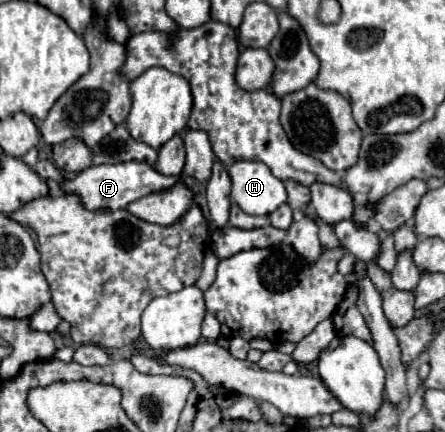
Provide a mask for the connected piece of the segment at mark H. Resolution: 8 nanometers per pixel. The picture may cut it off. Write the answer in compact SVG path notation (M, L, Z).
M236 161L228 167L232 179L230 199L248 215L270 215L286 203L286 189L280 179L260 161Z

